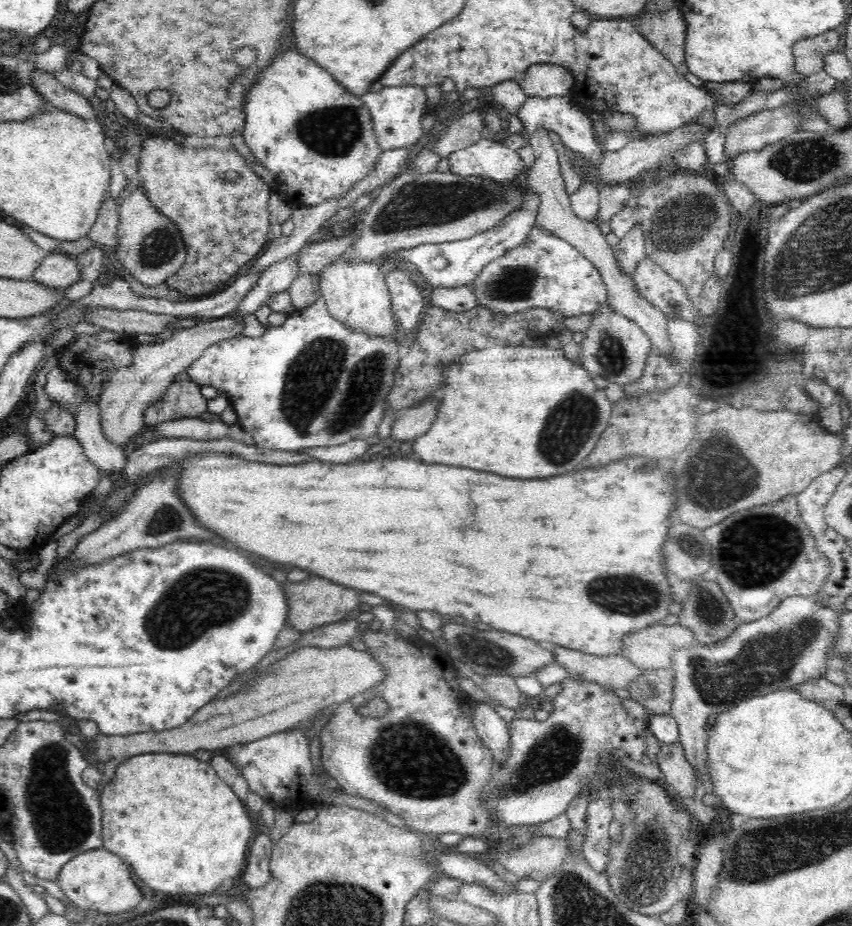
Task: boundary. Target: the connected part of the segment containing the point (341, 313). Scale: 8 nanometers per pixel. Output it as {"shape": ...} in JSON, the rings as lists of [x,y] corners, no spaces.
{"shape":[[[344,254],[340,258],[327,264],[316,278],[320,294],[325,298],[330,314],[344,325],[366,333],[370,337],[397,337],[400,330],[396,329],[396,320],[392,317],[391,294],[385,280],[387,266],[385,262],[350,261]]]}

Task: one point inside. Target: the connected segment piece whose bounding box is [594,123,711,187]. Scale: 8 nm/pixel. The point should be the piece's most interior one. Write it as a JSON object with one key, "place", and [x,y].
{"place":[644,153]}

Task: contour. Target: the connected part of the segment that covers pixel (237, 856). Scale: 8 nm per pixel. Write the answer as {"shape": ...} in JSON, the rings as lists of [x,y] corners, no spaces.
{"shape":[[[149,753],[140,754],[125,761],[120,762],[118,769],[115,771],[114,778],[106,783],[100,794],[102,825],[103,825],[103,847],[110,850],[111,853],[118,855],[122,860],[132,868],[138,880],[146,883],[146,886],[158,892],[166,894],[206,894],[214,892],[224,881],[238,879],[242,870],[246,868],[246,856],[248,854],[248,842],[252,834],[252,820],[250,820],[249,810],[238,796],[222,782],[218,780],[216,772],[208,762],[200,762],[193,755]]]}

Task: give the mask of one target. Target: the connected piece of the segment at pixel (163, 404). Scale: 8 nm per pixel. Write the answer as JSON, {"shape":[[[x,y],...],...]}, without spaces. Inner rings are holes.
{"shape":[[[187,371],[176,374],[166,394],[144,410],[144,425],[158,425],[184,417],[200,417],[207,411],[208,400],[200,391],[201,385],[190,380]]]}

